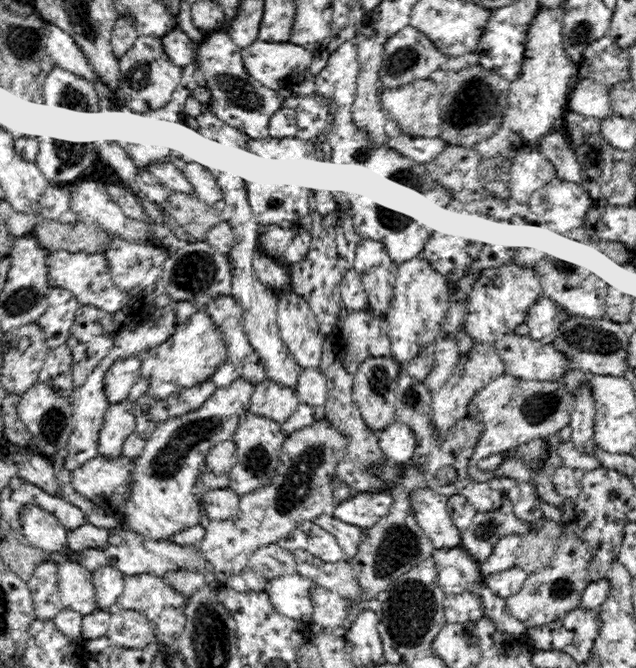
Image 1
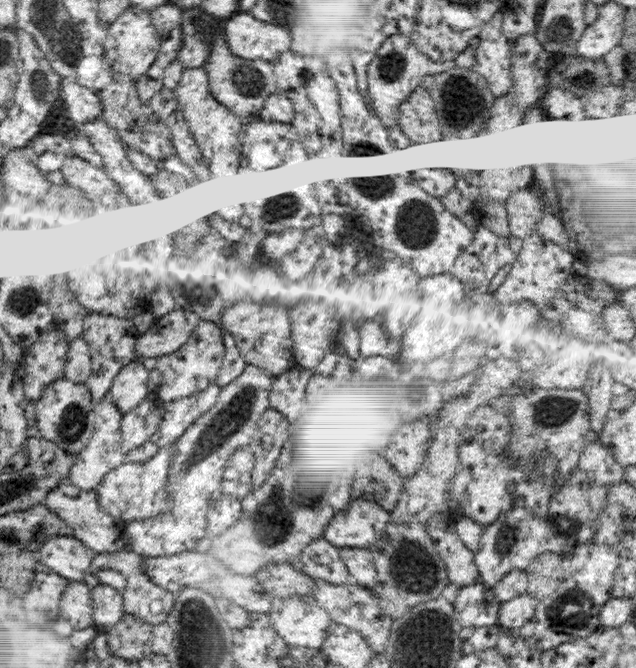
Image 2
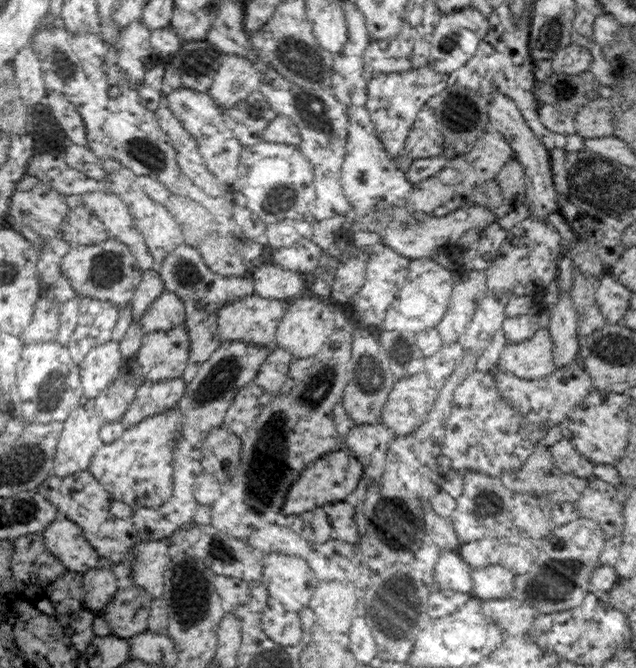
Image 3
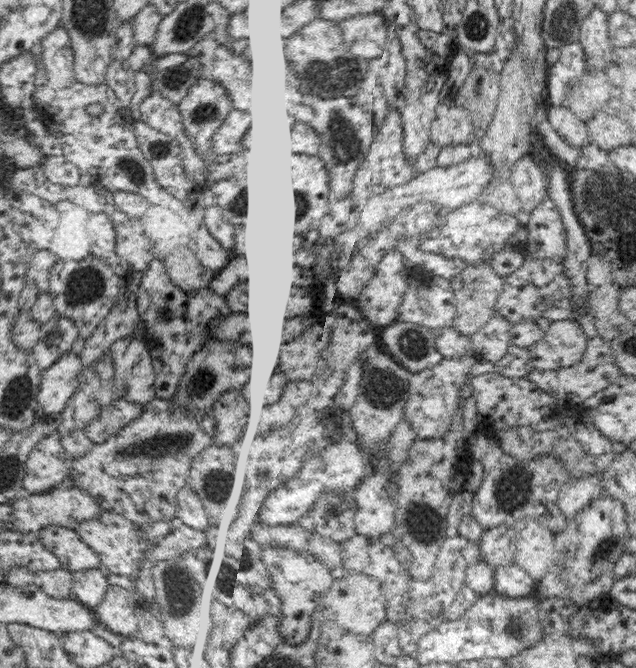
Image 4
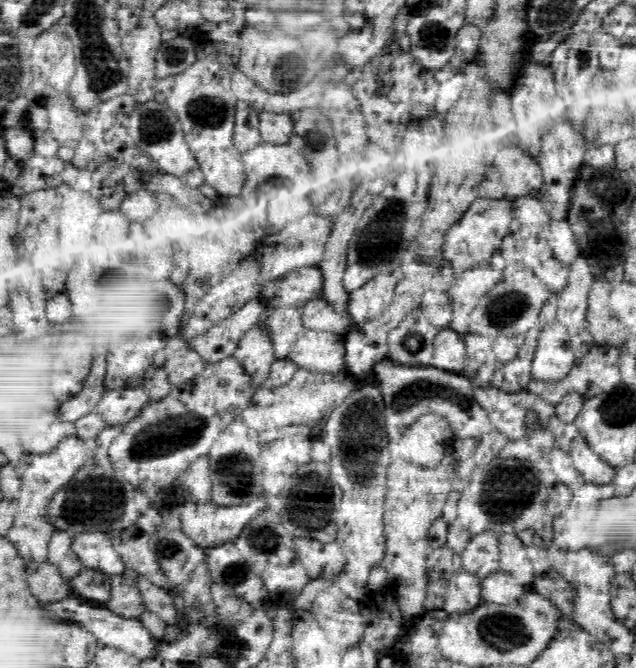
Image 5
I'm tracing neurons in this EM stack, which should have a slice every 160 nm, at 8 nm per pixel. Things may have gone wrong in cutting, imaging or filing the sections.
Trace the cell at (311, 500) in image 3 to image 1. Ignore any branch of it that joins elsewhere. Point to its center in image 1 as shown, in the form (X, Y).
(368, 507)

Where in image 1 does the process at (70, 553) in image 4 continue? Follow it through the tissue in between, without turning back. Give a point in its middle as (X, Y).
(42, 529)

